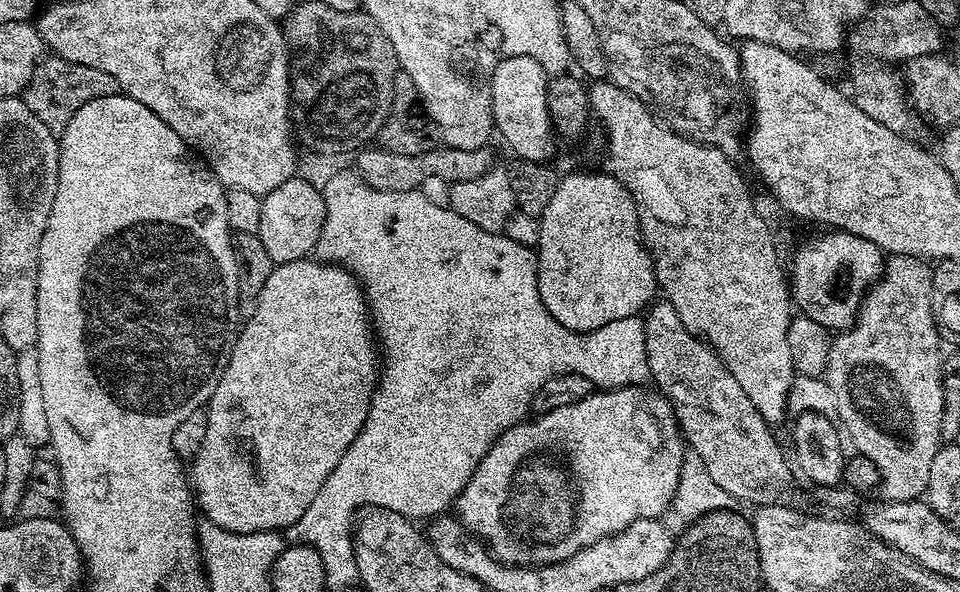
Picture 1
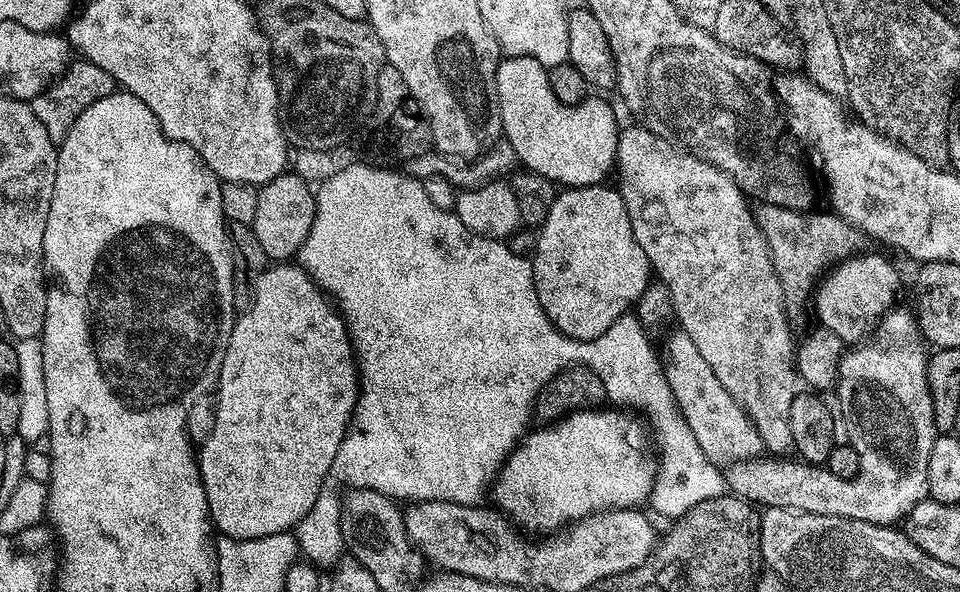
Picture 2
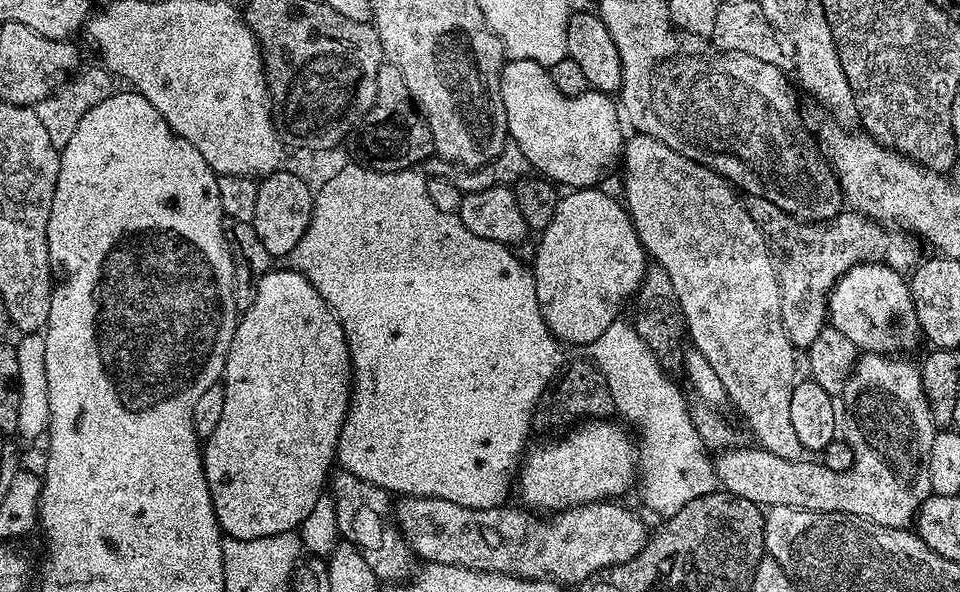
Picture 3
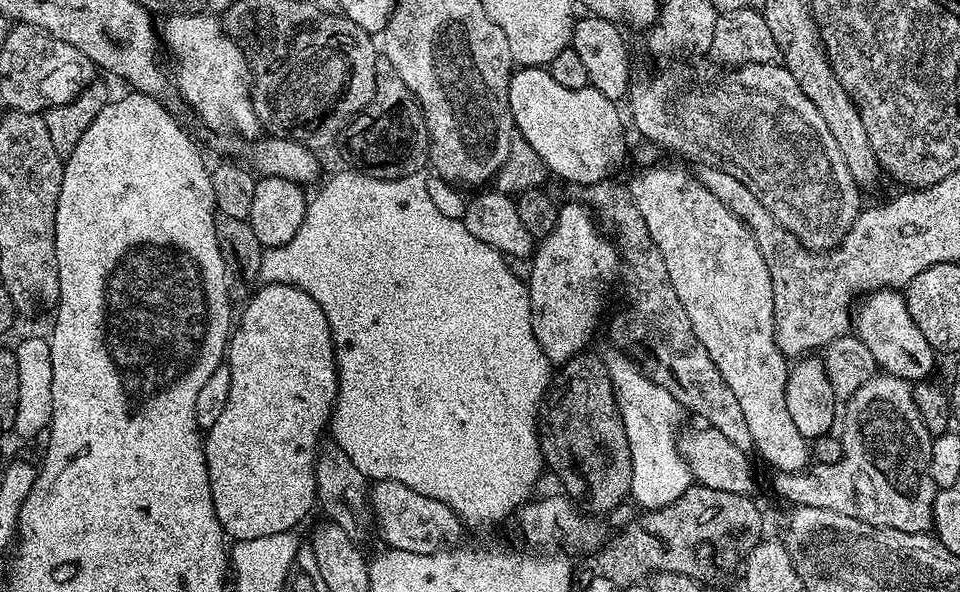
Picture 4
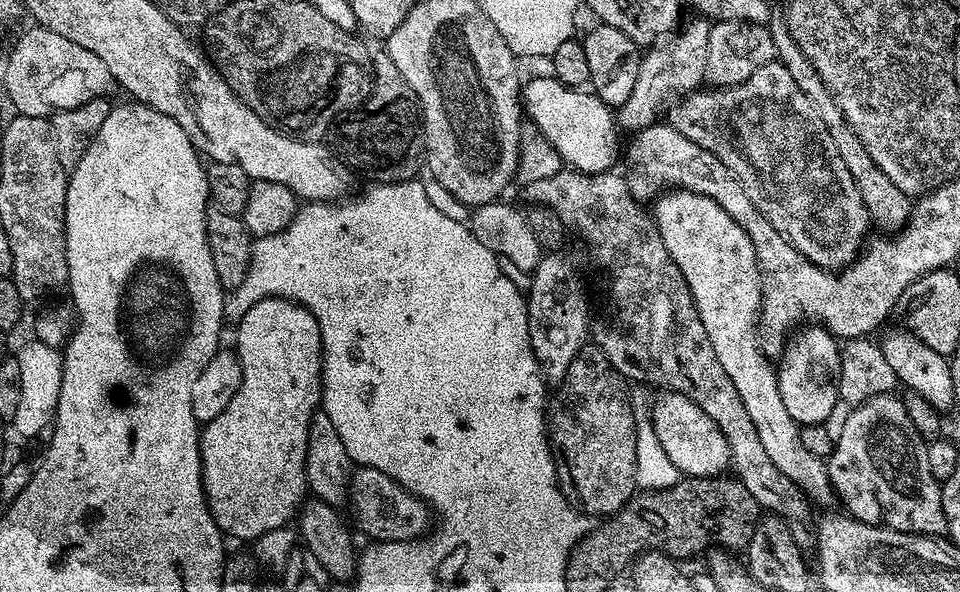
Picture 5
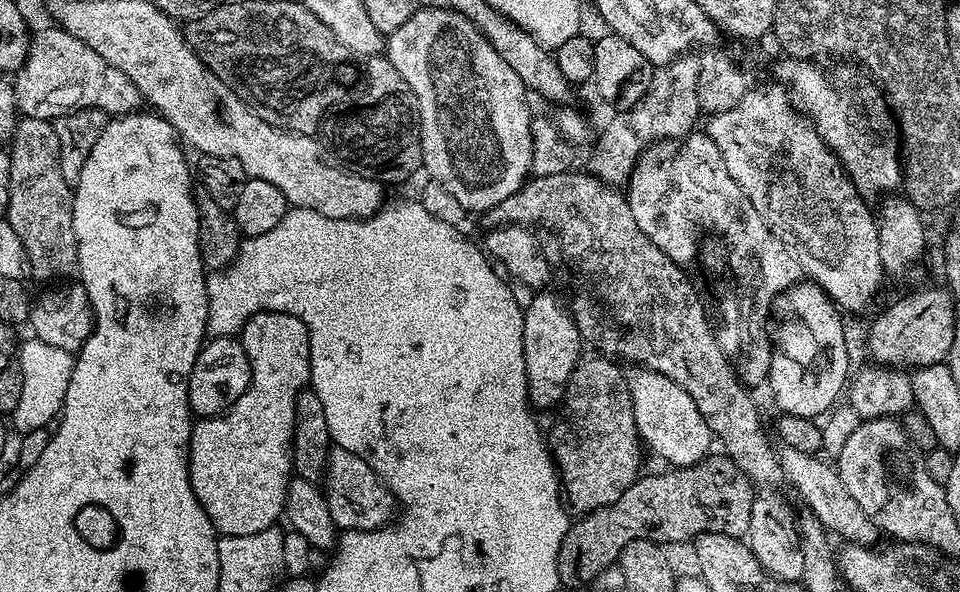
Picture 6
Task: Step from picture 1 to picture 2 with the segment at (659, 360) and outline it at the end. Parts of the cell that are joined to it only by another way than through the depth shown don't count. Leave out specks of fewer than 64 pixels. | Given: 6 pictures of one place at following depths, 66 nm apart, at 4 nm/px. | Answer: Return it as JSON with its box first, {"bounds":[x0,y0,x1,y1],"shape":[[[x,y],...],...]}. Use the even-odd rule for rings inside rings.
{"bounds":[662,330,765,470],"shape":[[[673,330],[665,338],[662,367],[678,410],[682,418],[686,418],[686,426],[694,430],[694,438],[698,438],[698,446],[702,446],[702,454],[706,454],[710,463],[724,470],[731,465],[757,459],[765,451],[764,440],[758,434],[754,422],[744,407],[732,397],[730,390],[718,382],[706,358],[698,354],[698,346],[690,342],[690,334]]]}

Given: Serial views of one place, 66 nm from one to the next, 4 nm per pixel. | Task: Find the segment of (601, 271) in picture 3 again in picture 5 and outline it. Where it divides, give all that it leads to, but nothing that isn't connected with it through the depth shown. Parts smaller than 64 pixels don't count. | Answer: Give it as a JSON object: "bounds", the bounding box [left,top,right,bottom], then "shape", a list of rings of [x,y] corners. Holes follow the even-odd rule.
{"bounds":[527,250,588,382],"shape":[[[564,250],[541,255],[536,271],[531,273],[532,289],[527,289],[530,346],[540,363],[545,381],[558,382],[566,374],[570,362],[585,347],[588,336],[588,296],[576,269],[576,260]]]}

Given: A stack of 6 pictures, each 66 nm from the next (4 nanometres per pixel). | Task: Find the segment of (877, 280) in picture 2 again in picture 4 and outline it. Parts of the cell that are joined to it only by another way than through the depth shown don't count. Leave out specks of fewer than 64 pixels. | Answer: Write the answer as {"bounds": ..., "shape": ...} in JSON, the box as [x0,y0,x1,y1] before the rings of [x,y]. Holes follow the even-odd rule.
{"bounds":[854,288,938,382],"shape":[[[878,288],[867,293],[854,312],[854,334],[866,346],[866,350],[874,354],[877,365],[887,375],[909,382],[926,380],[933,375],[931,372],[938,359],[937,353],[930,346],[926,334],[918,330],[914,318],[910,318],[903,291]]]}

